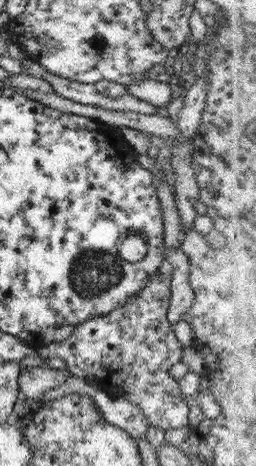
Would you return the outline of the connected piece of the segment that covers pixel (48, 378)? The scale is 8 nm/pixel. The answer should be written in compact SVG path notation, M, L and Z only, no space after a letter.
M36 367L28 371L18 370L17 389L25 398L38 400L43 392L62 385L66 372L58 374L46 367Z

